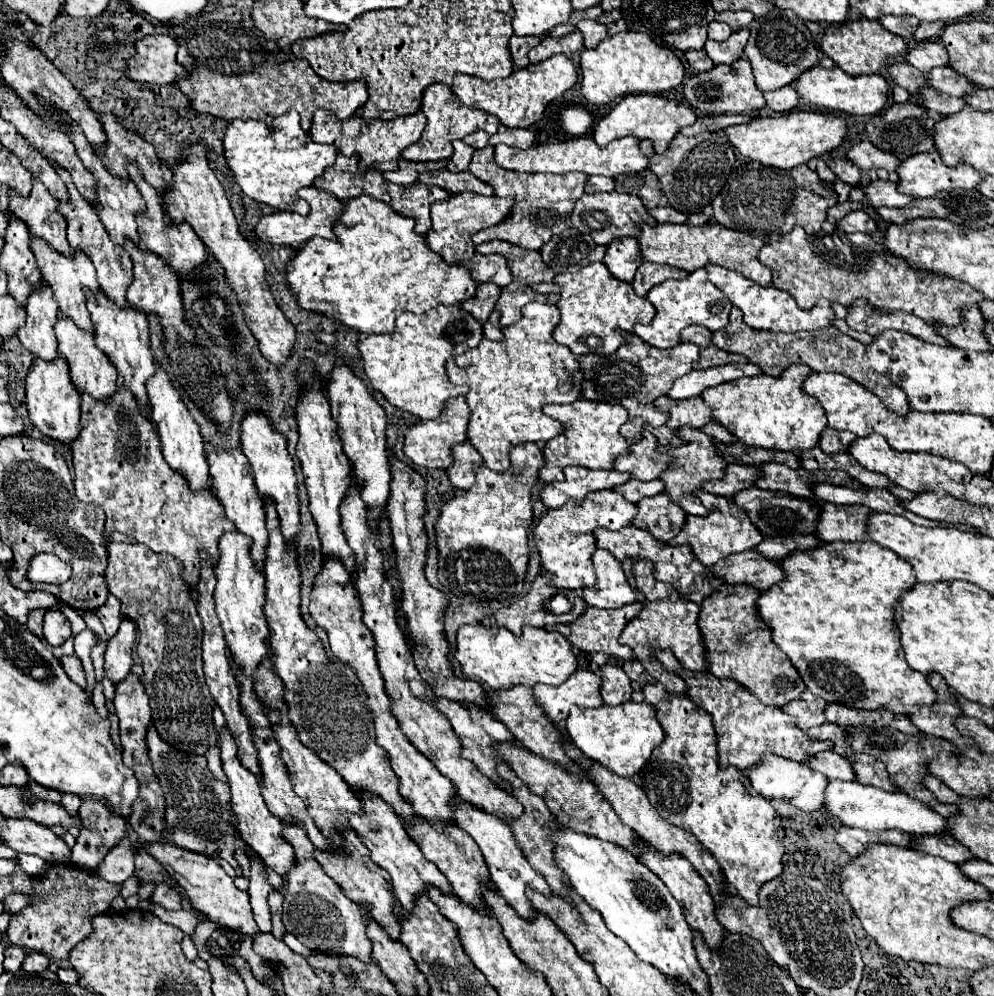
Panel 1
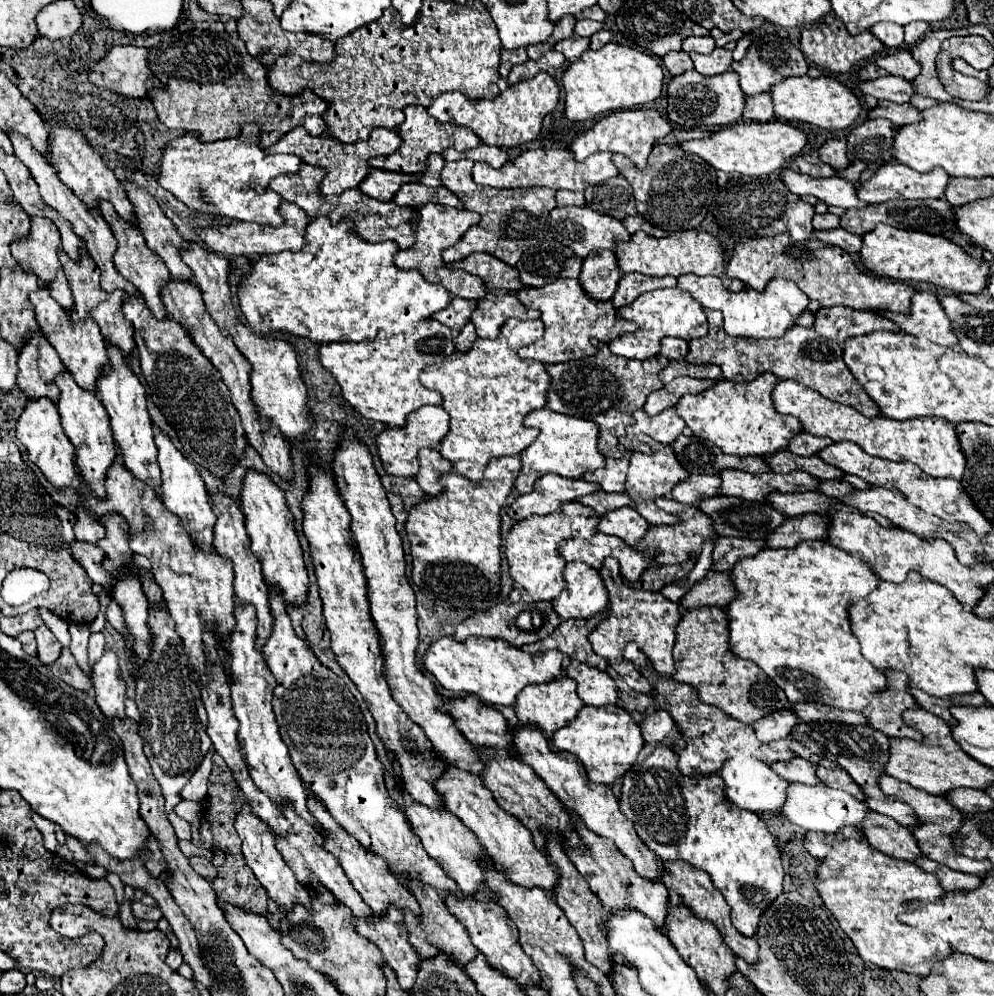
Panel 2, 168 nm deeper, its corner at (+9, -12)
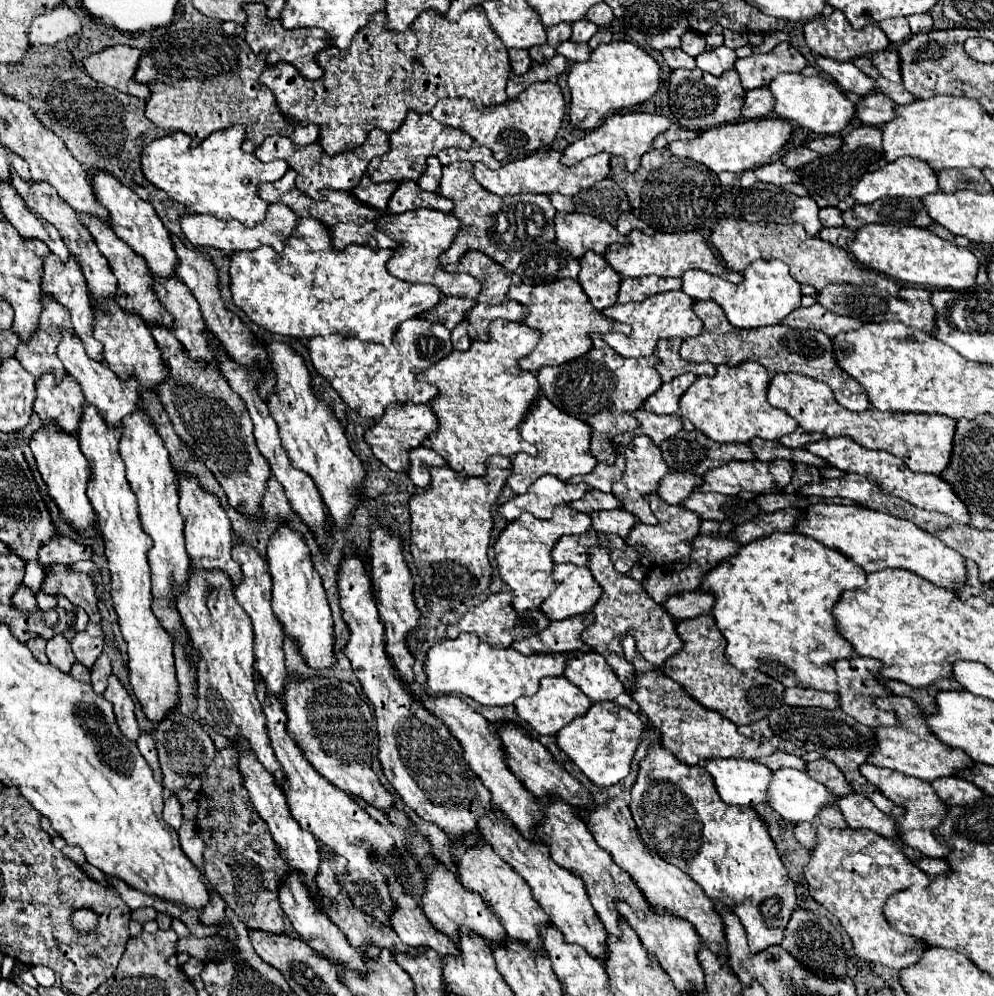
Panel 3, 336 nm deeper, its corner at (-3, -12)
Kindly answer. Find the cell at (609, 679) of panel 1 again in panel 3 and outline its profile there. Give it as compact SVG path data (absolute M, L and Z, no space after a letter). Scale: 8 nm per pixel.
M569 652L565 678L581 688L591 702L615 700L625 692L623 684L597 652Z

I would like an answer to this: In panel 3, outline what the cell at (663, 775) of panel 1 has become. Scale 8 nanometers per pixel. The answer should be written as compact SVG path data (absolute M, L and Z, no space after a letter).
M655 742L649 748L647 758L643 758L639 764L639 776L633 784L629 806L637 830L647 848L657 852L665 862L677 866L691 880L695 880L707 898L721 900L733 914L739 916L753 954L769 946L775 946L783 940L783 932L791 918L791 912L795 912L797 908L795 886L777 854L767 826L761 822L755 810L723 804L707 772L703 772L701 768L689 768L681 764L671 752L661 748L659 742Z

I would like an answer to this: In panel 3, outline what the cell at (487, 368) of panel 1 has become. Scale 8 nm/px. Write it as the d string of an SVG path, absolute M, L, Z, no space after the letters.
M493 320L489 324L489 340L487 342L471 342L469 350L465 352L451 352L449 356L445 356L443 360L435 362L431 368L427 368L425 380L431 382L433 386L437 386L439 396L435 396L435 400L431 402L431 410L437 416L437 430L431 432L429 440L431 440L431 448L445 458L445 462L449 464L449 468L453 468L459 474L467 474L467 476L483 476L485 474L485 460L489 456L507 456L513 458L519 452L527 452L531 456L535 456L535 446L525 442L519 436L519 424L523 420L523 416L527 414L527 410L533 406L535 398L541 394L541 388L537 384L537 376L531 372L523 372L517 364L519 358L527 356L537 340L539 340L539 332L523 326L521 322L509 322L509 320Z

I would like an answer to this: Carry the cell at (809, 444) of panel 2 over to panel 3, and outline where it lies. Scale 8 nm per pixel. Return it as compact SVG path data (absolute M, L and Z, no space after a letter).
M795 428L795 432L791 432L791 436L783 436L783 440L779 440L781 444L785 444L787 448L803 448L805 444L811 442L819 442L825 436L819 436L815 432L799 432L799 428Z

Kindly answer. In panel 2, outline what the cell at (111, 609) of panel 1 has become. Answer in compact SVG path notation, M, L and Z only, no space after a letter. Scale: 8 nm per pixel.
M101 632L97 634L91 634L91 640L89 640L89 664L93 666L105 652L105 636Z

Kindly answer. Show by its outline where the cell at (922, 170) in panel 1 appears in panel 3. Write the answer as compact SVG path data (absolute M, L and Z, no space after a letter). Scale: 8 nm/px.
M899 158L895 162L885 164L883 168L875 170L875 172L867 172L861 176L861 180L851 188L851 196L859 202L859 204L871 204L877 198L883 196L903 196L903 198L919 198L931 192L939 192L937 186L937 176L935 172L921 160L915 158Z

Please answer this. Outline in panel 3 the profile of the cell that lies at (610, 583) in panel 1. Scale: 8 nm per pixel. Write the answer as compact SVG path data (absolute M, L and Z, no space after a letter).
M555 564L555 572L551 572L551 576L555 580L555 592L551 592L551 596L539 606L549 620L563 620L589 612L603 594L587 568Z

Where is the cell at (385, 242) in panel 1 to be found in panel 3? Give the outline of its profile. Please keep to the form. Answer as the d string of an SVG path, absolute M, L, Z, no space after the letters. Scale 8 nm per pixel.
M301 218L299 224L295 226L295 232L291 232L291 236L287 238L287 244L285 244L285 248L283 248L281 254L277 254L273 248L267 248L267 246L257 248L257 250L253 250L253 252L235 252L235 254L231 254L231 258L229 258L229 278L231 278L229 288L231 288L231 300L233 300L233 304L235 304L237 308L241 308L241 310L247 314L247 318L249 318L253 324L257 324L257 326L269 330L271 334L281 334L281 336L289 336L289 338L311 338L311 336L329 338L329 336L333 336L333 334L339 334L339 336L345 336L345 338L357 336L359 340L379 342L381 346L389 348L391 342L393 342L395 328L397 328L401 322L405 322L407 318L415 318L417 314L435 308L437 302L441 300L441 292L439 292L435 286L431 286L431 284L409 284L409 282L403 282L403 280L397 280L395 276L391 276L391 274L387 272L387 268L385 268L385 264L387 264L389 258L391 258L391 250L369 248L369 246L363 246L363 244L349 244L345 250L335 250L335 248L331 248L331 236L329 236L327 228L323 228L323 224L321 224L319 220L315 220L315 218Z

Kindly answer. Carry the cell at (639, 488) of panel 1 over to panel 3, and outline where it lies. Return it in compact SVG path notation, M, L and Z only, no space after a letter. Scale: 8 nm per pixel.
M587 490L583 500L575 500L571 504L567 504L579 512L597 512L597 510L613 510L619 508L619 502L615 500L613 494L603 494L599 490Z

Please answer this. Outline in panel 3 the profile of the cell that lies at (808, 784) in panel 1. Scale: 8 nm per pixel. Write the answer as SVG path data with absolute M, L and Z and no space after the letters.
M715 758L715 760L705 760L701 766L713 778L713 784L725 804L755 806L767 800L767 786L773 774L767 766L753 762L753 760L741 760L741 758Z

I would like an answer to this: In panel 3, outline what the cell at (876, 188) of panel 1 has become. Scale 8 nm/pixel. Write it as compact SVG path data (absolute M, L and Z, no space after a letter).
M779 160L755 168L753 174L755 174L757 180L761 180L761 182L777 184L777 186L789 184L789 182L797 182L797 180L799 180L799 174L795 174L795 172L793 172L791 168L787 168L785 164L779 164Z

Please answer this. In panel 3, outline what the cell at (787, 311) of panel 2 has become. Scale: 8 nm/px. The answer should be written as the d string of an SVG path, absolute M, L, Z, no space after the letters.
M753 260L743 272L741 284L725 282L723 278L703 270L687 270L683 274L681 290L697 300L715 300L723 308L727 320L737 328L761 328L779 324L789 312L801 306L799 282L789 274L787 264L781 260Z

